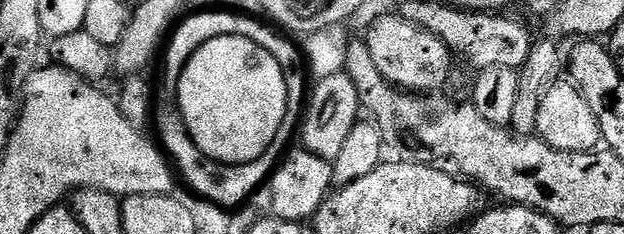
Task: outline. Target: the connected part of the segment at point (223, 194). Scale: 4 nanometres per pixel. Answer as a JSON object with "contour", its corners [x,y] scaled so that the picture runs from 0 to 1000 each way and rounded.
{"contour":[[[490,321],[476,325],[473,376],[470,385],[460,385],[460,462],[463,466],[463,487],[457,487],[457,521],[450,521],[450,556],[444,556],[444,590],[417,684],[407,684],[407,692],[394,709],[381,718],[349,692],[338,697],[327,679],[316,620],[303,607],[300,543],[293,534],[293,504],[284,474],[284,444],[279,423],[261,427],[256,444],[253,432],[252,457],[247,466],[245,513],[248,496],[250,521],[255,526],[256,585],[253,581],[253,594],[258,603],[266,662],[276,688],[287,684],[287,718],[293,731],[295,761],[309,799],[319,803],[317,833],[324,850],[338,859],[340,872],[349,880],[362,880],[365,893],[377,889],[401,829],[402,799],[407,786],[418,782],[421,765],[423,782],[439,739],[444,705],[449,697],[450,671],[455,662],[457,637],[462,628],[458,615],[465,607],[466,577],[471,564],[474,577],[476,551],[481,543],[482,500],[489,479],[489,397],[494,389],[494,376],[494,329]]]}

